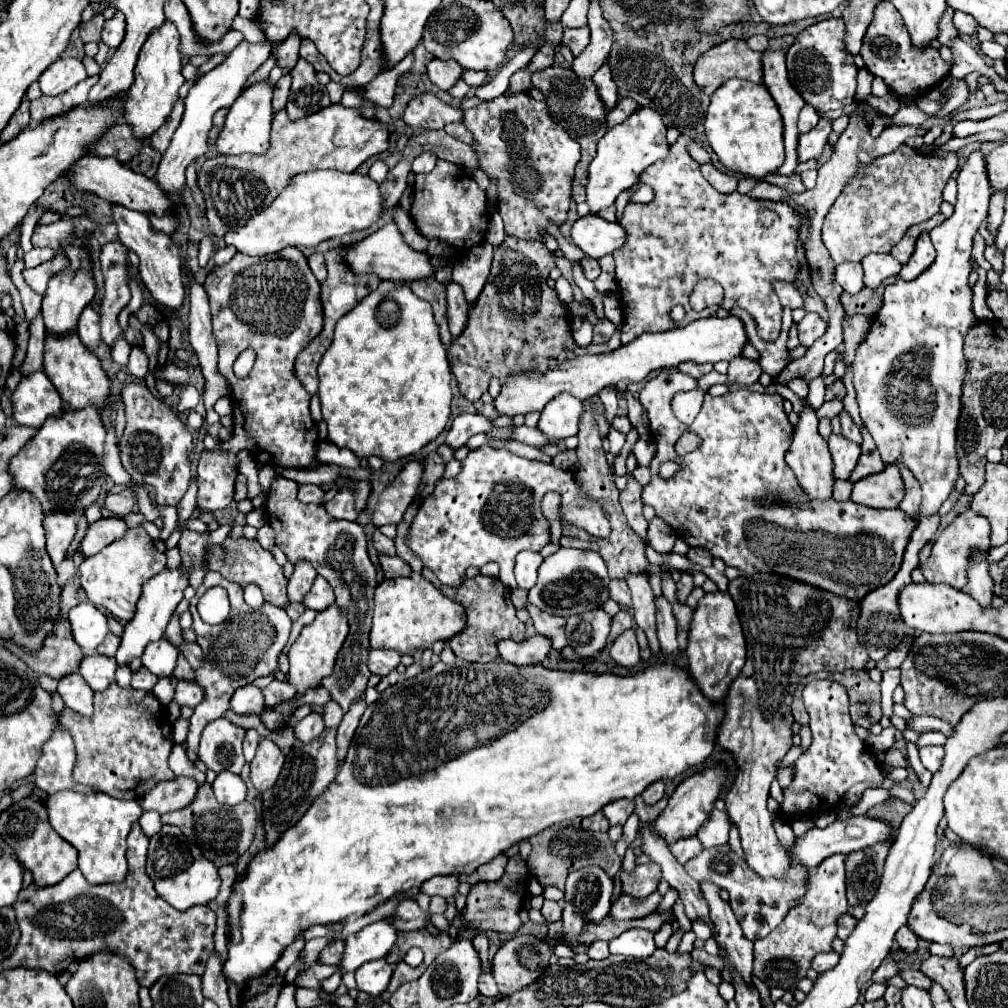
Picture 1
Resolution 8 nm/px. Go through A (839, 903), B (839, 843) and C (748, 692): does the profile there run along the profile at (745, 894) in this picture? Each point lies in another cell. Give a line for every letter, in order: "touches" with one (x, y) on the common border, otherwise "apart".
A: touches (788, 910)
B: touches (802, 866)
C: touches (762, 876)

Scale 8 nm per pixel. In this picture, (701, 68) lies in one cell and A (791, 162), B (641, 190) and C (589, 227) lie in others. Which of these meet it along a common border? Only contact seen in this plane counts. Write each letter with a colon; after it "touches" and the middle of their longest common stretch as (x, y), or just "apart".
A: touches (762, 67)
B: apart
C: apart

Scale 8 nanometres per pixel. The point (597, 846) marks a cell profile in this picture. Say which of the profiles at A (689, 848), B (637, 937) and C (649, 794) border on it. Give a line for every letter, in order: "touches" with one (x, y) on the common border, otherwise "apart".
A: apart
B: apart
C: apart

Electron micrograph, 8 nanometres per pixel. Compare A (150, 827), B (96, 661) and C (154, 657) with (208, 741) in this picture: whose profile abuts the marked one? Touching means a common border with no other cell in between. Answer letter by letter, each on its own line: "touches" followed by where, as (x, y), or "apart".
A: apart
B: apart
C: apart

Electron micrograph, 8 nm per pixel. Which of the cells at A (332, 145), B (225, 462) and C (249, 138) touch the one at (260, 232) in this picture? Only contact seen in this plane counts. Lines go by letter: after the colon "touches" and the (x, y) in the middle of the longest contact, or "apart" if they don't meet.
A: touches (283, 189)
B: touches (268, 254)
C: apart

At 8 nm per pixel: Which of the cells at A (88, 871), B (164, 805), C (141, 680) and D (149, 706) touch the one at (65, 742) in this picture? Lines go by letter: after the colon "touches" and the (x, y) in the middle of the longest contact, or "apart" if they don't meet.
A: touches (60, 790)
B: apart
C: apart
D: touches (74, 752)

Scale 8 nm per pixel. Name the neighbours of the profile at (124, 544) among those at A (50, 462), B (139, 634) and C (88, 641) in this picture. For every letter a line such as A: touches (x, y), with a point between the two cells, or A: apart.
A: apart
B: touches (140, 593)
C: touches (98, 607)

